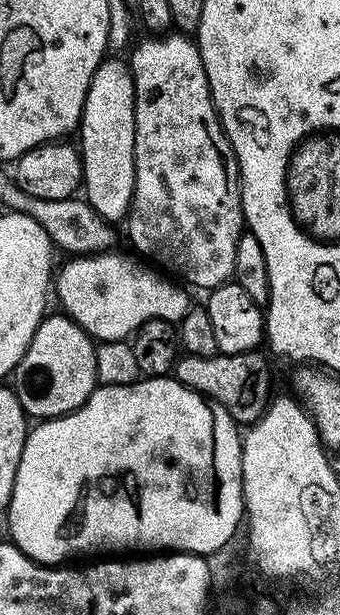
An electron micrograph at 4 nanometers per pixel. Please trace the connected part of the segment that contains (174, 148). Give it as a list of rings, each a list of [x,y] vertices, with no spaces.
[[[153,35],[148,39],[150,41],[139,42],[137,50],[130,57],[127,57],[127,64],[133,73],[133,82],[135,83],[135,167],[137,168],[135,171],[135,191],[133,192],[133,201],[129,205],[127,218],[129,241],[138,249],[136,252],[142,258],[153,263],[158,261],[162,266],[157,265],[162,270],[170,269],[171,272],[178,273],[182,277],[180,280],[186,286],[198,285],[202,291],[216,289],[217,286],[224,285],[233,276],[235,243],[239,243],[245,225],[245,216],[241,213],[241,175],[237,172],[237,156],[223,131],[221,120],[217,117],[217,109],[213,106],[213,96],[209,90],[203,59],[197,49],[196,40],[185,35]]]

